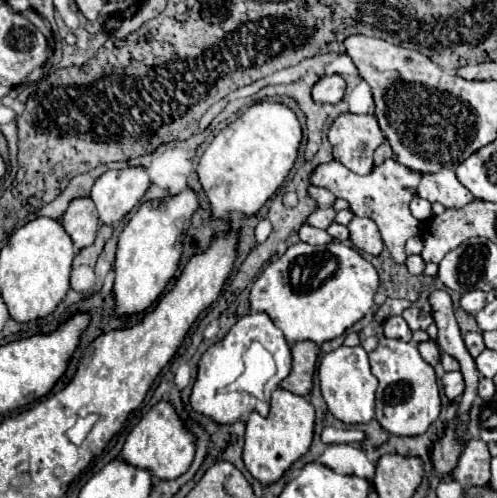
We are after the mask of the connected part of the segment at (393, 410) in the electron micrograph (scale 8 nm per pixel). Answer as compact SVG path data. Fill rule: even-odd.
M381 338L379 346L369 354L369 360L373 376L379 380L375 410L379 424L397 436L423 434L439 416L441 396L435 370L421 358L417 344Z

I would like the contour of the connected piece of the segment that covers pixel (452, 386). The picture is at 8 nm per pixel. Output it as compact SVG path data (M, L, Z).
M445 372L443 378L441 378L441 382L443 382L443 392L445 392L445 396L447 396L451 402L457 400L457 398L463 394L463 390L465 390L461 372Z

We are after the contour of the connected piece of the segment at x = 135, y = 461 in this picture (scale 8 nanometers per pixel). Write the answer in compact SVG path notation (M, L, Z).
M157 402L129 432L121 458L133 466L149 470L153 476L161 480L173 480L189 470L189 464L195 456L195 434L185 428L179 414L175 412L171 402Z

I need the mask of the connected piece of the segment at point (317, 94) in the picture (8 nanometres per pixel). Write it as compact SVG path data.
M339 74L333 76L323 76L315 86L313 86L313 100L315 102L329 102L337 104L343 94L345 94L345 80Z

